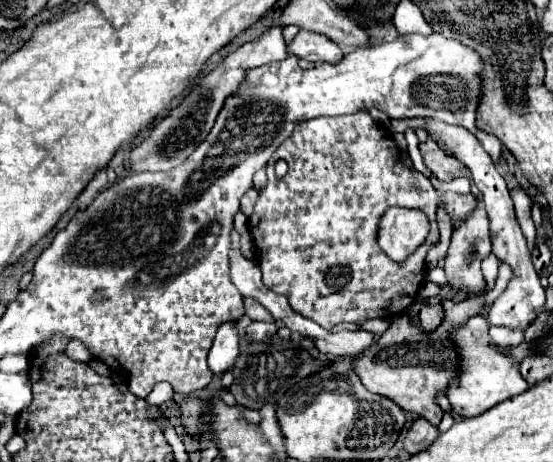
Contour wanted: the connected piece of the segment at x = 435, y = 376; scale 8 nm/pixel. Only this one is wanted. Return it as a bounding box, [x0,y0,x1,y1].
[355,295,489,425]

